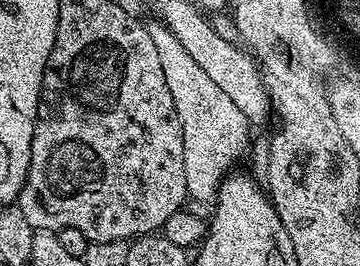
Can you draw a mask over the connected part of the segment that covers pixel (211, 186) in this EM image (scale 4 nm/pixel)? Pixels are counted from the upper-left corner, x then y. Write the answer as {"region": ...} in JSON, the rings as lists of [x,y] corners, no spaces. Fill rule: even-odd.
{"region":[[[162,27],[159,32],[159,47],[163,62],[163,78],[167,78],[167,86],[171,90],[171,98],[175,102],[177,117],[183,130],[183,174],[187,178],[189,196],[195,199],[213,200],[217,195],[221,181],[230,175],[233,163],[245,152],[249,144],[249,119],[203,74],[203,70],[195,63],[195,58],[179,46],[179,38],[171,34],[171,30]]]}

